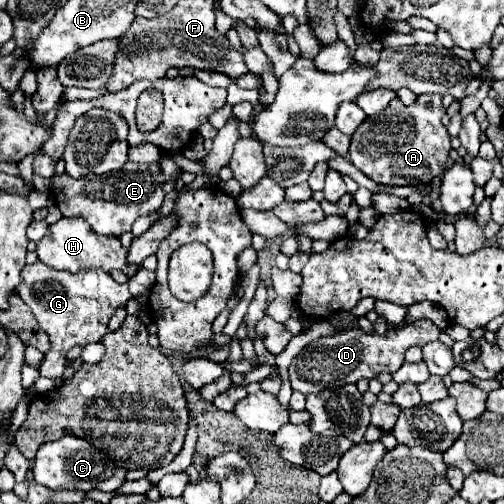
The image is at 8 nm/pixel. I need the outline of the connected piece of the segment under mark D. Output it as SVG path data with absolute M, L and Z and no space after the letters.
M417 320L403 328L391 328L385 336L377 332L367 334L361 328L347 328L333 336L323 336L309 342L301 354L297 354L289 366L291 386L293 390L309 396L313 392L321 392L325 388L335 388L343 384L355 384L361 378L377 378L383 372L397 372L401 368L407 348L425 346L431 340L439 340L441 330L431 320Z

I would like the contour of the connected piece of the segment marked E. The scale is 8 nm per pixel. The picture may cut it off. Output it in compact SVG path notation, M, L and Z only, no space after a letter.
M127 160L127 164L121 170L109 172L109 174L87 174L83 178L71 178L69 174L61 174L61 176L53 176L53 200L59 206L61 214L67 218L73 216L81 216L85 218L91 228L97 234L105 234L105 236L121 236L123 232L131 230L133 222L139 216L151 214L157 208L161 208L165 192L163 192L163 174L161 174L161 166L159 162L151 162L151 164L143 164L143 162L131 162Z

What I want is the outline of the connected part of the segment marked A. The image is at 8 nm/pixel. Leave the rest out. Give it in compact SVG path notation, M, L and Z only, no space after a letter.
M421 94L411 106L405 106L395 98L389 102L385 112L369 116L351 136L351 162L377 184L429 184L445 170L451 152L447 128L441 124L443 114L445 106L441 104L441 94Z

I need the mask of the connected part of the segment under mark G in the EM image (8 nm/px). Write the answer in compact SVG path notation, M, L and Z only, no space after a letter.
M43 262L27 264L21 272L21 284L17 286L19 296L35 314L39 326L49 334L51 350L39 368L41 376L61 380L65 372L67 352L73 346L87 346L99 342L107 334L107 322L119 306L125 306L131 298L127 284L117 284L111 274L101 270L85 270L79 274L55 270Z

